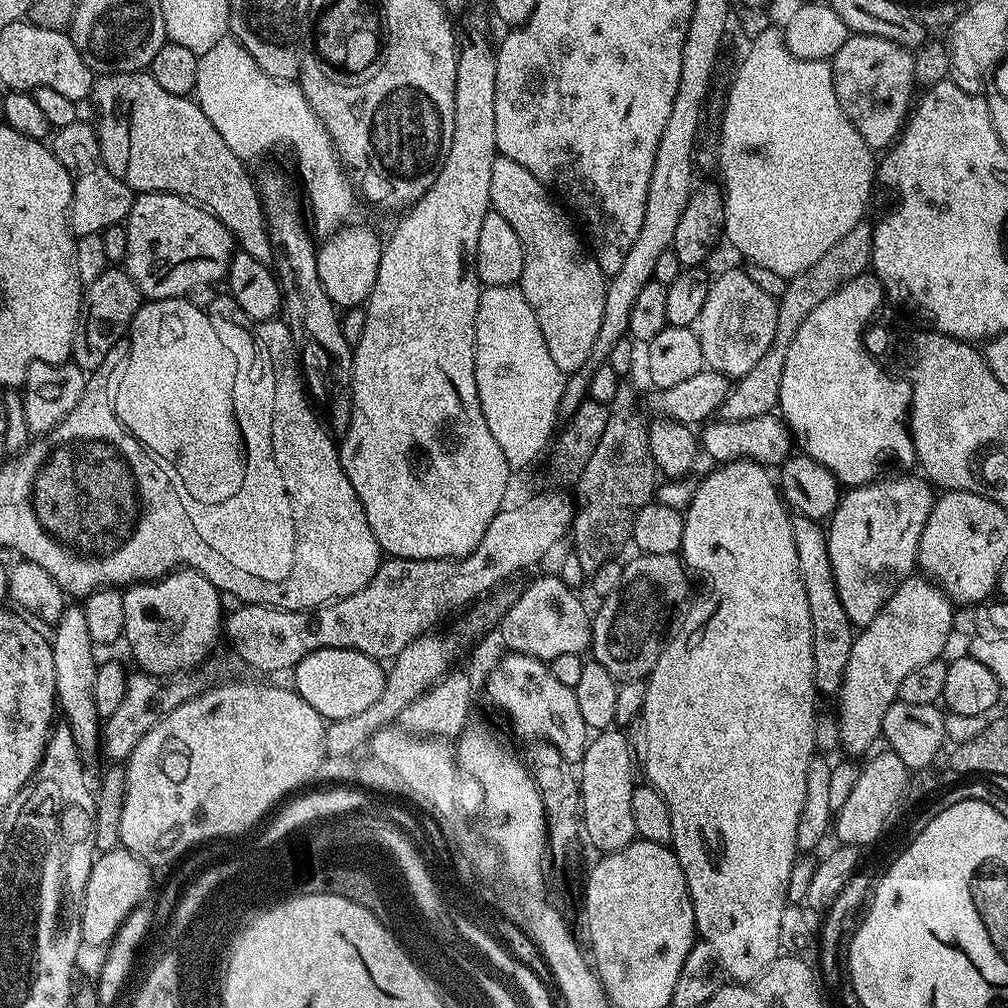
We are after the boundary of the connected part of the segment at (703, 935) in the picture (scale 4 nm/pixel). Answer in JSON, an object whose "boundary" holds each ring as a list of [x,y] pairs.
{"boundary":[[[733,458],[727,462],[721,463],[717,472],[712,472],[692,493],[692,502],[688,505],[684,512],[684,533],[682,534],[682,542],[680,543],[680,552],[682,559],[693,573],[700,572],[700,576],[704,579],[704,592],[708,597],[705,600],[700,600],[688,613],[684,616],[684,621],[680,624],[680,629],[676,632],[676,637],[669,639],[667,643],[660,649],[660,656],[656,660],[656,664],[652,671],[646,677],[648,689],[646,690],[646,702],[644,703],[644,710],[642,713],[642,741],[644,740],[644,772],[647,783],[652,787],[657,788],[662,794],[662,798],[666,802],[666,806],[670,806],[670,822],[672,823],[672,843],[670,845],[673,852],[676,853],[678,862],[684,871],[684,877],[688,883],[688,893],[692,899],[694,906],[694,918],[696,919],[696,930],[699,939],[708,943],[714,950],[716,959],[723,971],[728,972],[733,981],[736,982],[751,982],[760,977],[767,968],[773,964],[777,956],[781,955],[782,947],[780,944],[779,930],[782,925],[782,912],[785,905],[788,904],[788,883],[790,882],[790,870],[794,866],[798,855],[796,847],[796,839],[798,838],[798,818],[802,814],[802,806],[806,802],[806,778],[808,777],[808,767],[814,758],[814,753],[817,751],[815,744],[815,734],[818,731],[816,725],[816,708],[812,703],[818,697],[815,680],[815,662],[814,654],[812,653],[812,628],[810,605],[807,602],[806,590],[803,589],[802,578],[799,577],[798,568],[798,553],[795,549],[794,530],[792,529],[793,517],[790,515],[789,509],[784,503],[784,497],[781,496],[777,481],[774,479],[767,467],[756,463],[755,460],[747,458]]]}

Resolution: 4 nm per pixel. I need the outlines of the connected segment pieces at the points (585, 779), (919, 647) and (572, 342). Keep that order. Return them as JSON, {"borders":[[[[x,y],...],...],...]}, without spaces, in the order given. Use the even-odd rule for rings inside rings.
{"borders":[[[[600,730],[589,739],[584,758],[578,764],[582,832],[597,848],[597,853],[617,852],[637,839],[634,830],[634,813],[630,810],[632,780],[632,752],[628,749],[629,737],[620,730]]],[[[913,574],[902,581],[880,613],[869,624],[863,625],[853,639],[838,691],[839,747],[844,752],[853,752],[848,753],[853,757],[863,757],[869,751],[867,748],[881,739],[882,718],[889,706],[896,703],[902,681],[912,671],[918,670],[918,666],[941,659],[946,638],[954,631],[953,601],[945,596],[939,584],[919,575]]],[[[497,155],[490,166],[491,211],[502,214],[524,243],[524,265],[518,287],[524,291],[526,302],[536,309],[538,326],[542,326],[542,338],[546,338],[546,350],[550,350],[554,366],[562,373],[571,374],[590,358],[594,338],[602,330],[606,277],[595,255],[583,252],[586,244],[573,217],[563,207],[560,209],[551,195],[526,166],[518,166],[510,158]]]]}

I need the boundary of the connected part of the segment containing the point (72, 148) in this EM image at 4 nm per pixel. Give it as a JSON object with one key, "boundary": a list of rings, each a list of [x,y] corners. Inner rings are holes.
{"boundary":[[[78,118],[70,126],[55,129],[50,147],[58,162],[66,166],[73,178],[72,207],[68,209],[68,223],[72,225],[76,236],[104,233],[108,227],[128,219],[134,193],[123,180],[110,174],[105,166],[100,153],[100,139],[96,137],[96,129],[91,123],[87,124],[84,118]]]}

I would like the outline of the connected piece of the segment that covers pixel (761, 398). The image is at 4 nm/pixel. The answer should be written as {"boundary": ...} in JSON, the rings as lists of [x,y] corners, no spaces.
{"boundary":[[[866,220],[860,221],[845,237],[841,238],[826,254],[818,258],[813,266],[791,277],[786,292],[780,296],[776,306],[775,336],[766,354],[746,373],[743,373],[737,386],[729,391],[727,398],[718,409],[723,420],[748,421],[769,415],[778,405],[781,392],[782,370],[785,369],[786,354],[789,353],[790,342],[798,332],[798,327],[809,316],[811,310],[824,302],[830,294],[836,293],[846,282],[863,275],[871,265],[873,248],[873,225]]]}

